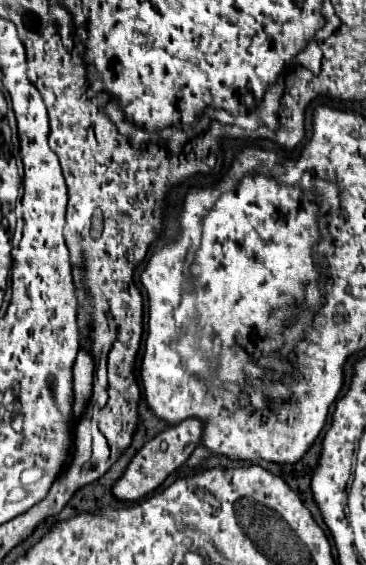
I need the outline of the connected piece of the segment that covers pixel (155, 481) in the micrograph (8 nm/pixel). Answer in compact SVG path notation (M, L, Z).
M184 420L182 424L170 426L164 432L160 432L156 438L146 442L136 452L136 456L130 460L124 474L112 486L112 496L122 502L134 502L150 494L152 490L156 490L166 480L168 474L172 474L176 468L180 468L188 460L192 450L200 444L200 434L202 434L202 424L198 424L198 420Z

